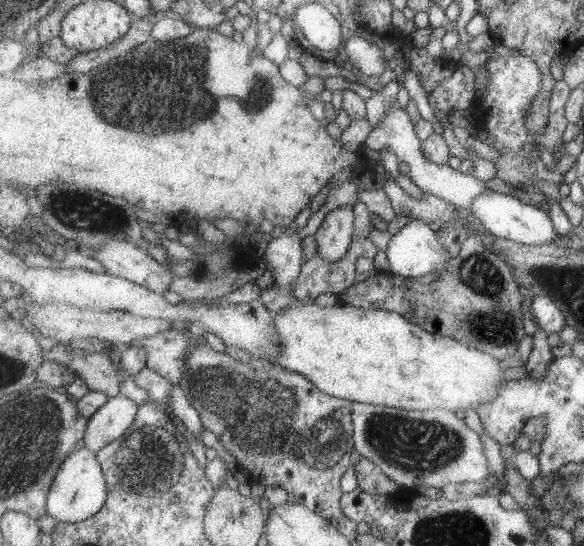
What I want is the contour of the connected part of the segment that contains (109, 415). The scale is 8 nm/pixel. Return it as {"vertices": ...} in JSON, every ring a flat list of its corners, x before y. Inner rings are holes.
{"vertices":[[123,395,110,397,109,402,89,419,86,432,86,448,90,449,91,452,98,453,114,440,119,440,135,424,139,409,140,406]]}

